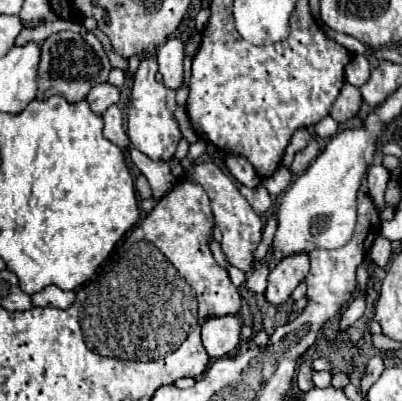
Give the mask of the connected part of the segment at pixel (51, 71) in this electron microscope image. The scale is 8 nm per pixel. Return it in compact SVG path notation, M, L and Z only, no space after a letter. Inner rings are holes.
M61 31L51 35L41 43L41 61L39 61L39 81L37 81L37 97L45 101L53 95L63 95L67 101L83 101L89 89L97 83L105 83L109 77L111 65L103 51L103 45L93 33L71 33Z

